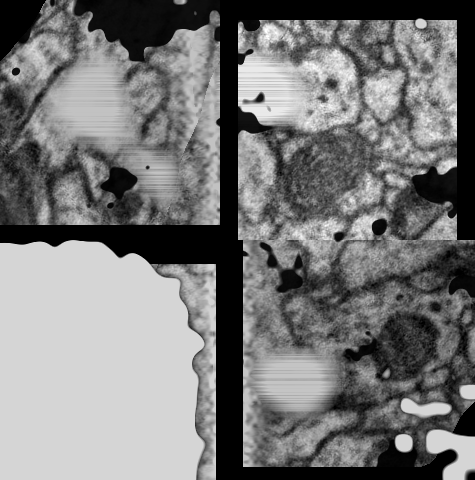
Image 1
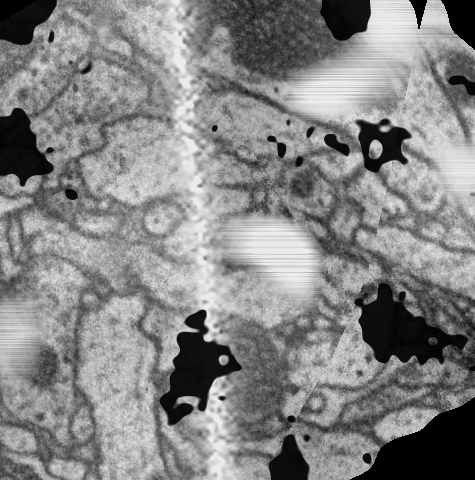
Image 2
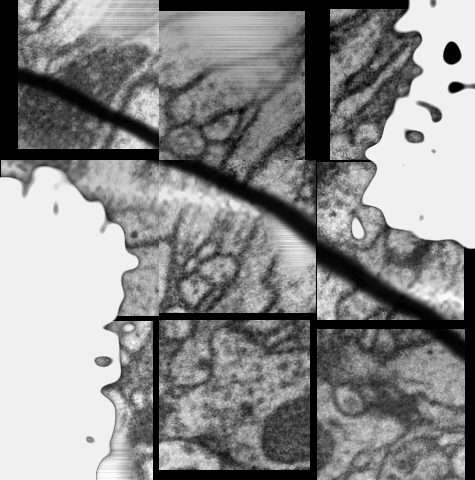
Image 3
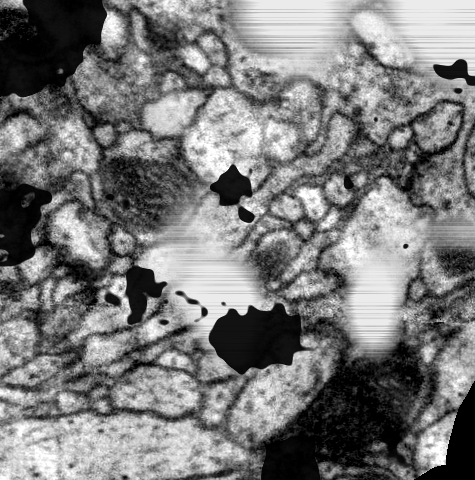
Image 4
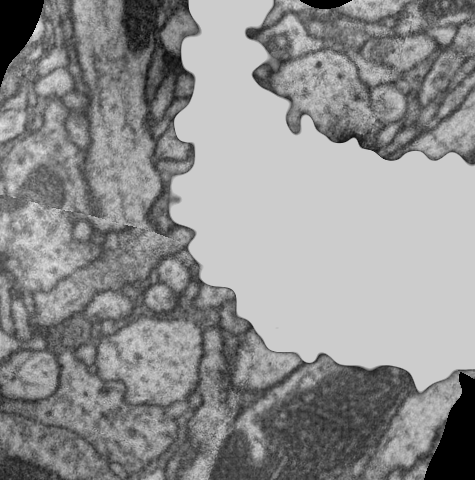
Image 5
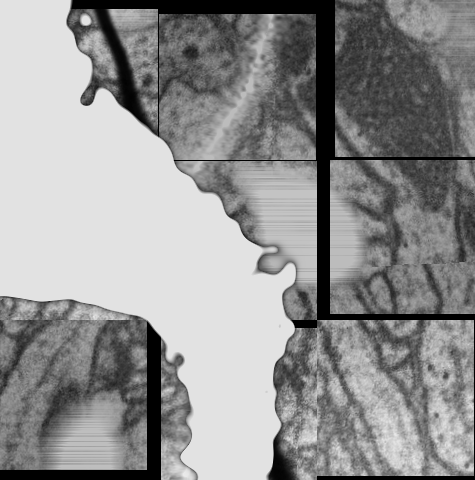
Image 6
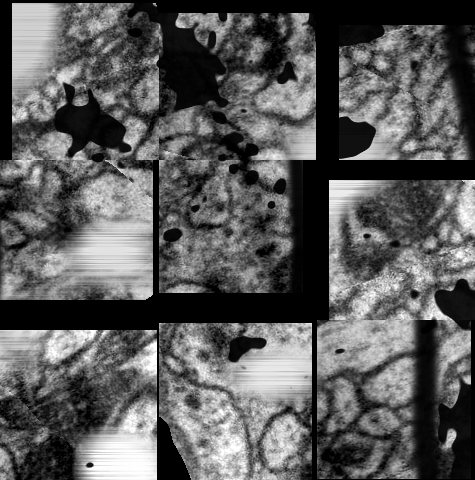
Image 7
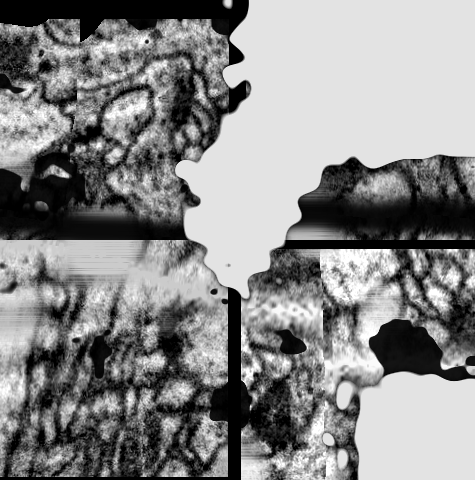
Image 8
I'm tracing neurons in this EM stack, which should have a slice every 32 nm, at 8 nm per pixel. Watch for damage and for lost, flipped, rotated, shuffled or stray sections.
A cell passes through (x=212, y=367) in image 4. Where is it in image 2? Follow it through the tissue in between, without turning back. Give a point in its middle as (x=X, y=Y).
(x=344, y=222)

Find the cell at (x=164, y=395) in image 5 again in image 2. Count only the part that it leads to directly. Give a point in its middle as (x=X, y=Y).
(x=142, y=163)

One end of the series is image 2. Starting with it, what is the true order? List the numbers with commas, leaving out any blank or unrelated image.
2, 5, 6, 1, 3, 7, 8, 4

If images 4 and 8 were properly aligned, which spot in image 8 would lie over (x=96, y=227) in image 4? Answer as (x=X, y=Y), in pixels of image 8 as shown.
(x=221, y=330)

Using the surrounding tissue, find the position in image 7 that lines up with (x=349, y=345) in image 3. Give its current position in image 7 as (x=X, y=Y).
(x=13, y=182)

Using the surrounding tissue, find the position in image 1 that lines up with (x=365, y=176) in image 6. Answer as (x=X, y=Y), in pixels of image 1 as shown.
(x=64, y=213)

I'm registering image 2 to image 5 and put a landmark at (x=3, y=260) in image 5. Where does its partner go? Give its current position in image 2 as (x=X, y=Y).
(x=12, y=290)

